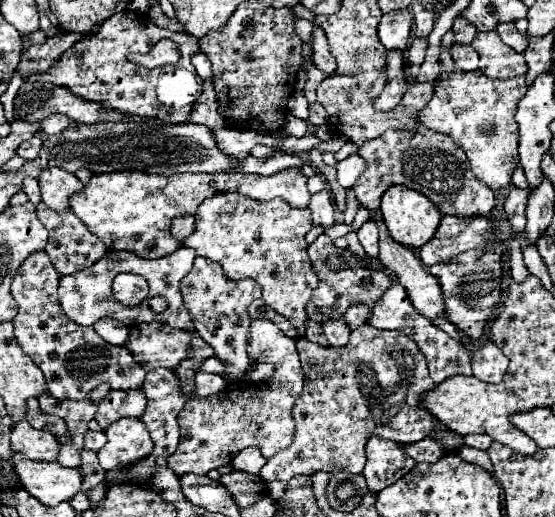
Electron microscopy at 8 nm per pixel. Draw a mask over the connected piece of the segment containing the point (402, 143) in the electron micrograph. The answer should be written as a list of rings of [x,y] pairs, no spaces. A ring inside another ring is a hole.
[[[417,122],[413,132],[387,130],[383,136],[365,142],[357,154],[367,162],[367,170],[357,178],[353,188],[365,208],[379,208],[383,192],[395,184],[425,194],[445,216],[487,216],[495,206],[493,190],[473,176],[463,148],[459,148],[453,138],[433,132],[421,122]]]

